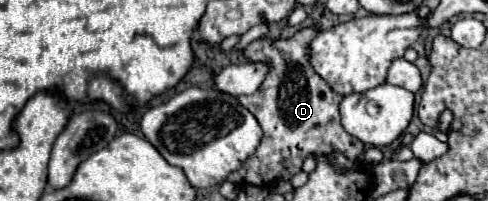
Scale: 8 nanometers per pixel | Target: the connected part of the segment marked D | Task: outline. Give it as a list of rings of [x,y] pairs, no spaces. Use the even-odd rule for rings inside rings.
[[[302,29],[290,39],[258,39],[246,47],[246,57],[266,57],[272,65],[270,75],[264,79],[258,93],[242,95],[240,103],[258,119],[264,129],[264,139],[258,151],[242,163],[240,169],[228,175],[232,183],[270,185],[274,179],[290,181],[302,169],[302,161],[314,153],[342,153],[346,159],[356,161],[364,153],[364,143],[344,131],[340,123],[338,105],[344,99],[334,93],[326,81],[308,63],[308,41],[316,35],[316,29]]]

